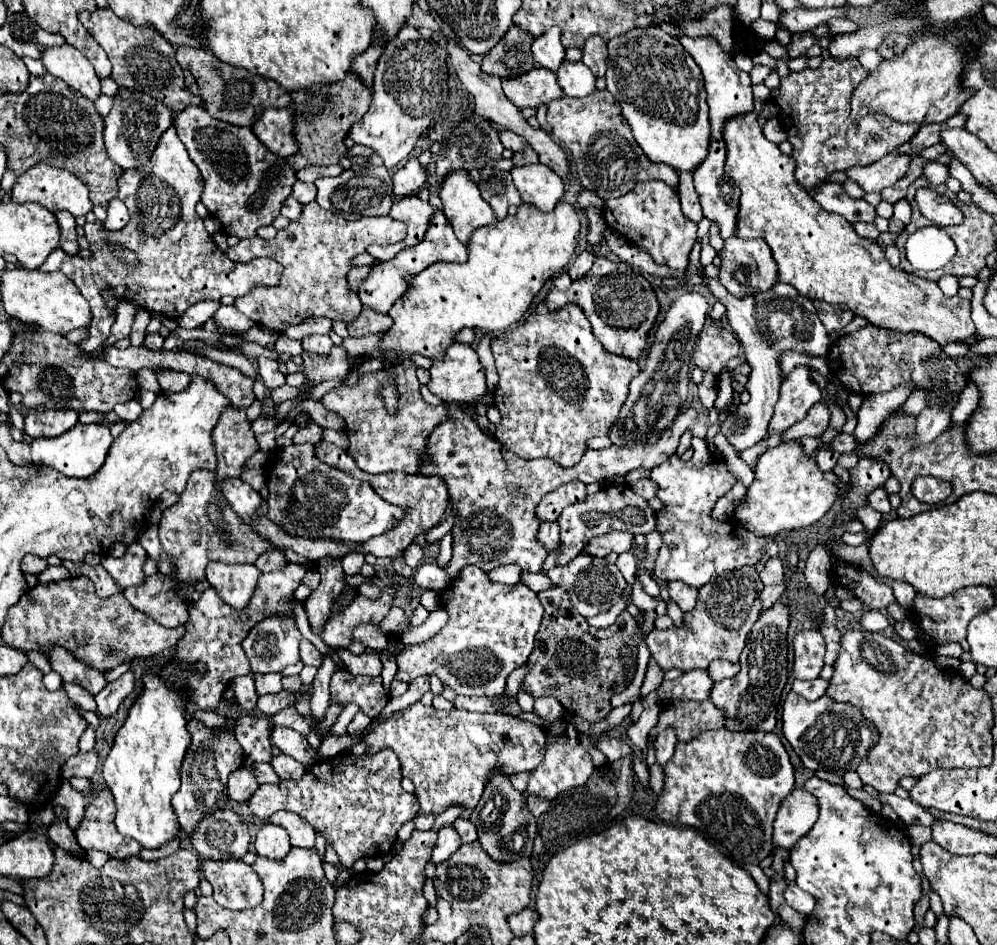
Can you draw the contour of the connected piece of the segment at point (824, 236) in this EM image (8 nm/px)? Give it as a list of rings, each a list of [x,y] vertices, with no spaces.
[[[748,113],[744,117],[728,121],[728,125],[724,127],[724,141],[728,145],[724,171],[734,179],[734,183],[742,191],[734,235],[742,239],[762,237],[770,245],[774,261],[780,269],[778,281],[792,285],[800,295],[812,295],[812,299],[822,299],[832,305],[846,303],[856,315],[864,315],[874,325],[896,331],[926,333],[938,345],[946,345],[956,339],[968,339],[976,333],[976,327],[970,319],[970,301],[964,301],[958,295],[944,297],[936,283],[920,279],[916,275],[908,275],[900,267],[890,267],[884,259],[884,249],[876,241],[858,237],[852,225],[844,221],[840,215],[820,209],[820,205],[816,205],[816,201],[796,183],[792,157],[784,155],[778,149],[778,145],[770,143],[762,135],[756,113]]]

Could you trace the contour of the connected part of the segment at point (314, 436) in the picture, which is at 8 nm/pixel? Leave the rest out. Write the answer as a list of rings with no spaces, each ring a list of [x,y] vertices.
[[[310,419],[307,427],[303,432],[305,434],[296,434],[292,441],[294,445],[300,445],[304,443],[316,444],[321,439],[323,428],[314,422],[314,420]]]

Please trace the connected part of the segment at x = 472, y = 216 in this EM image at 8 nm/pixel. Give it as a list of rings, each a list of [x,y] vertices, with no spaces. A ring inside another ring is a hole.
[[[466,171],[450,173],[446,181],[440,185],[438,197],[444,203],[444,215],[454,227],[458,241],[462,241],[466,247],[472,233],[478,227],[484,227],[496,221],[496,213],[480,197],[478,187],[470,181]]]

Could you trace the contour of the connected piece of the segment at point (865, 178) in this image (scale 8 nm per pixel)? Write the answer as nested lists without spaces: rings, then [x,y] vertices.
[[[890,153],[888,157],[882,157],[882,161],[878,161],[876,165],[852,167],[846,171],[846,175],[854,183],[858,183],[866,193],[878,193],[886,187],[892,187],[898,179],[904,177],[910,159],[912,157],[900,157],[898,153]]]

